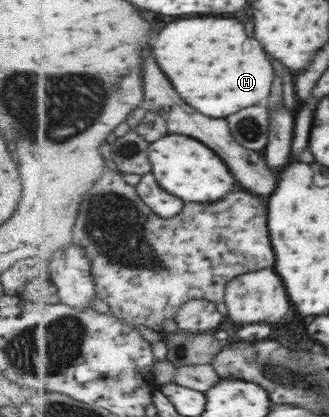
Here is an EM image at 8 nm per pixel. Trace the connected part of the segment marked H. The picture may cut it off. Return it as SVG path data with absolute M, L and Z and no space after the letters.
M232 18L178 20L168 24L162 30L162 34L154 38L152 46L160 66L166 70L166 74L170 74L170 80L174 82L174 86L178 86L178 92L182 94L182 98L186 98L186 102L190 102L194 108L202 110L208 116L228 118L244 108L258 106L272 96L276 68L272 66L272 60L268 58L262 44L256 38L248 36L246 26L240 20L232 20Z

